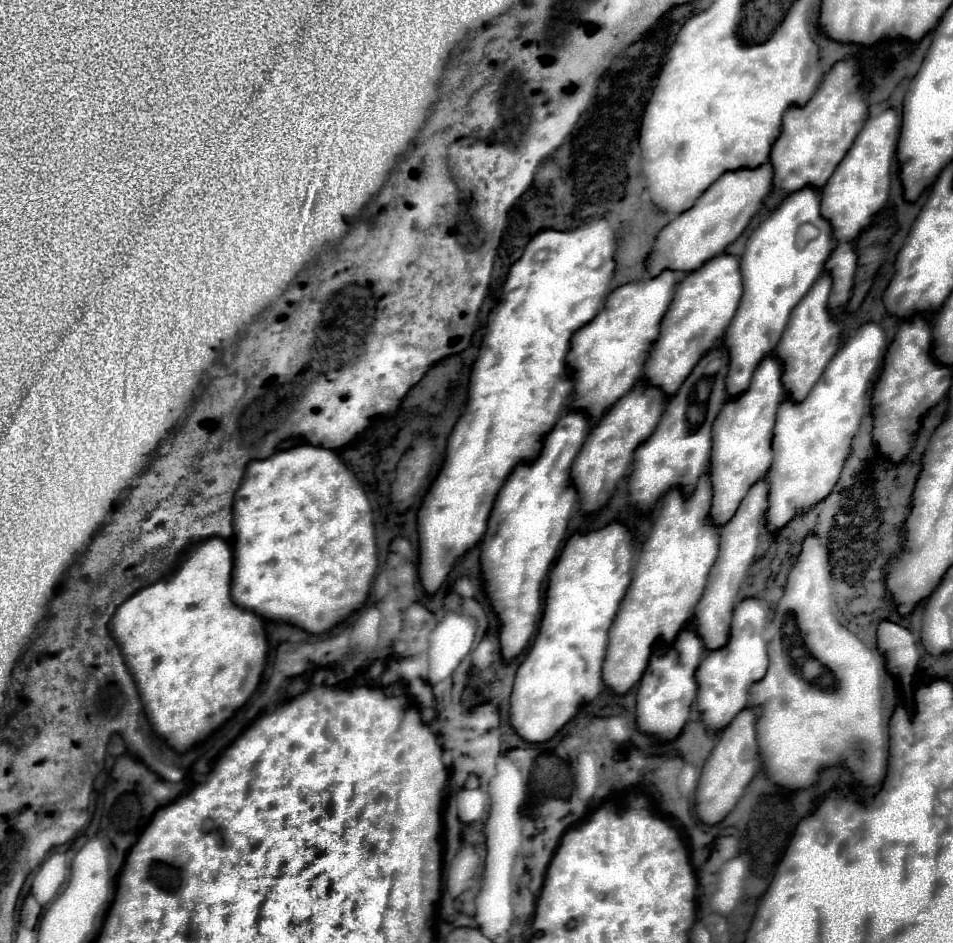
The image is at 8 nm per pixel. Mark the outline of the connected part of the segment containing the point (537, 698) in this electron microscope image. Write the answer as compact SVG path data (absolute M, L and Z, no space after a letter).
M611 522L609 526L597 532L575 534L567 538L557 562L551 569L545 596L545 612L541 618L539 632L517 669L511 692L509 722L521 740L529 744L541 744L551 740L577 714L579 706L589 704L603 690L601 664L607 648L607 632L631 582L631 558L633 536L619 522Z

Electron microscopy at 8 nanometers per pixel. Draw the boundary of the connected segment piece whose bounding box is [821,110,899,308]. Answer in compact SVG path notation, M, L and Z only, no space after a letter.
M885 110L875 118L867 118L863 130L853 142L851 150L835 168L833 176L821 190L821 216L829 220L833 228L835 248L831 250L823 272L833 276L833 292L829 294L829 308L841 308L853 292L853 272L857 272L857 252L853 252L853 240L861 228L869 228L887 204L891 184L891 158L899 140L899 118L895 110Z

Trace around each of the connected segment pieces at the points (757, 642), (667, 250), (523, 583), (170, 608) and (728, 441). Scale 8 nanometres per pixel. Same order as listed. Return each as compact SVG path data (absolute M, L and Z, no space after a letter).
M747 598L737 604L733 612L731 622L731 636L725 648L707 652L703 662L697 668L697 712L699 720L707 726L711 732L719 732L741 712L741 708L747 706L747 694L749 688L765 676L769 660L767 660L767 642L763 640L763 628L767 624L767 604L759 598Z
M763 164L755 170L735 170L725 172L719 180L715 180L695 202L693 208L679 214L673 222L669 222L655 238L653 250L645 262L649 276L657 276L661 268L677 268L677 272L693 272L693 268L701 268L709 256L717 256L717 252L725 252L725 248L739 238L739 234L749 224L751 216L759 210L765 196L771 190L771 166Z
M571 410L545 436L543 450L533 464L519 464L503 484L489 528L481 544L481 570L485 592L499 618L499 644L505 662L513 662L535 632L541 612L541 582L547 576L565 540L567 522L577 504L577 492L571 484L571 464L589 434L589 420L583 412Z
M221 538L201 540L201 542L193 544L183 554L177 570L173 574L169 574L167 580L159 580L159 582L155 582L155 584L139 590L133 598L129 598L127 602L123 602L117 608L115 616L111 618L113 620L111 622L111 636L119 644L123 660L125 660L125 666L133 674L133 680L137 682L137 690L139 690L145 714L147 714L147 718L149 718L155 734L161 736L175 752L187 752L193 744L201 742L211 732L214 732L217 728L221 728L227 722L227 718L231 718L235 714L235 710L239 710L249 700L249 696L255 692L255 688L257 688L257 684L261 680L261 674L263 674L267 655L267 639L263 620L259 616L255 616L253 612L241 610L241 608L237 608L233 604L233 600L231 600L231 568L233 568L233 552L231 552L231 546L225 540L221 540Z
M769 356L765 358L751 380L751 386L737 398L731 398L721 408L717 420L713 422L713 448L711 448L711 510L709 510L709 524L725 526L733 512L737 512L737 504L745 498L745 492L757 482L763 480L771 460L771 432L775 424L775 412L779 402L785 398L781 386L781 366L779 362Z

